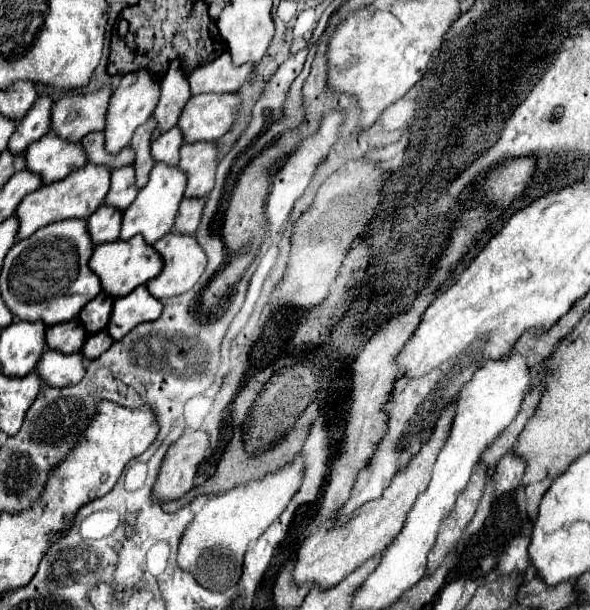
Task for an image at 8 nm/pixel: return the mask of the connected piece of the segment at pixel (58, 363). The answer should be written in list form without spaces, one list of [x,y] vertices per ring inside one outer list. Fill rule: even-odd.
[[[47,350],[35,364],[35,374],[39,374],[43,384],[47,386],[73,386],[85,374],[85,360],[81,358],[81,354],[61,354]]]

